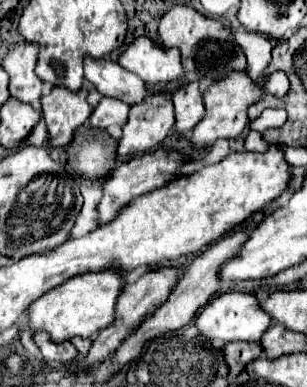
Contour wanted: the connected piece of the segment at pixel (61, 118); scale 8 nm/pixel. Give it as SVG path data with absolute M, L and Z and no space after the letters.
M55 86L51 94L41 98L43 104L43 120L49 130L49 142L53 146L65 146L71 142L77 126L85 124L91 114L91 104L87 102L87 90L79 92L63 90L63 86Z

